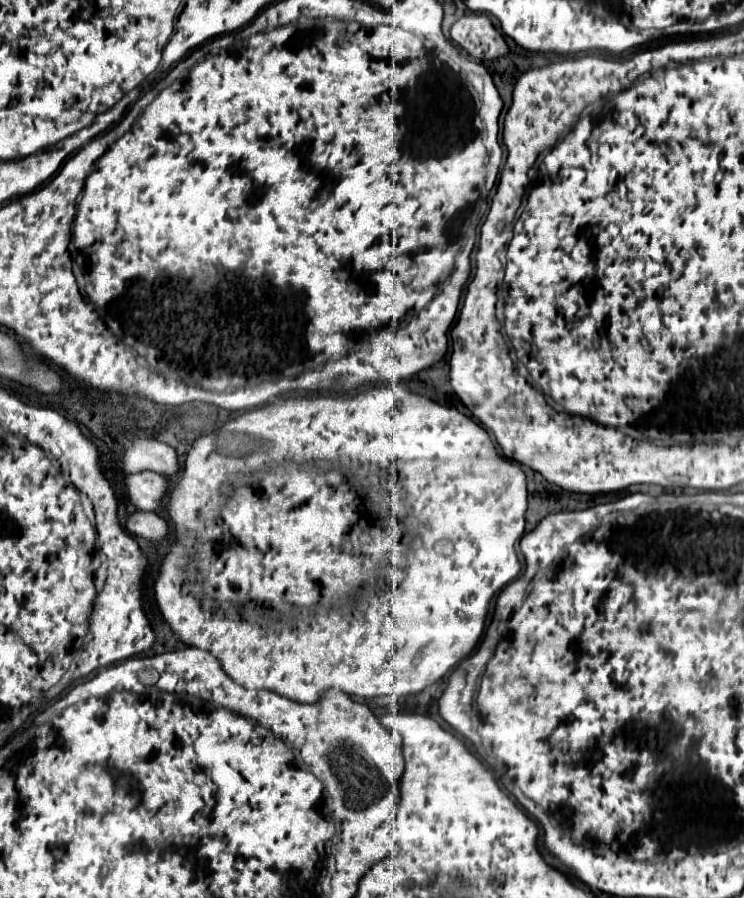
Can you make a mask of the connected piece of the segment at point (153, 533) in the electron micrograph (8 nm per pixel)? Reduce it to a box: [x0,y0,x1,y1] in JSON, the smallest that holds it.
[126,511,168,539]

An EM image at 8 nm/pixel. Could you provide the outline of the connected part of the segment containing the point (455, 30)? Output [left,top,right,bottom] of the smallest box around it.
[450,13,508,59]

